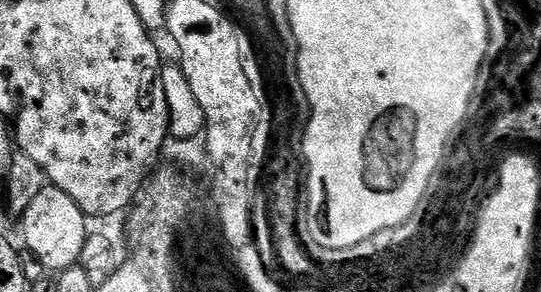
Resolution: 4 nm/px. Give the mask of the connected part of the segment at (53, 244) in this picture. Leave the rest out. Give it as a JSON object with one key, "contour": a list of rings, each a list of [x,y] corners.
{"contour":[[[45,185],[42,193],[30,201],[25,209],[22,222],[24,222],[24,244],[27,250],[32,251],[49,272],[59,273],[67,267],[79,264],[82,245],[86,245],[86,237],[90,230],[89,220],[82,209],[62,193],[62,189]]]}

